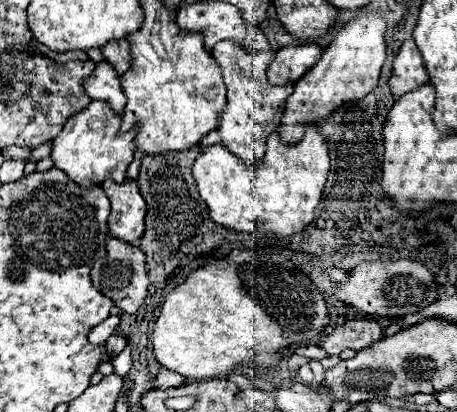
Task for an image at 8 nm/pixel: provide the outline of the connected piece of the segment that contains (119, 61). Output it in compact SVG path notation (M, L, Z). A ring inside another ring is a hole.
M111 40L111 44L107 44L107 46L103 48L105 60L109 60L109 62L115 66L115 70L119 72L119 76L129 70L129 62L127 62L127 58L125 58L123 52L121 52L121 46L123 46L123 44L125 44L125 40Z

